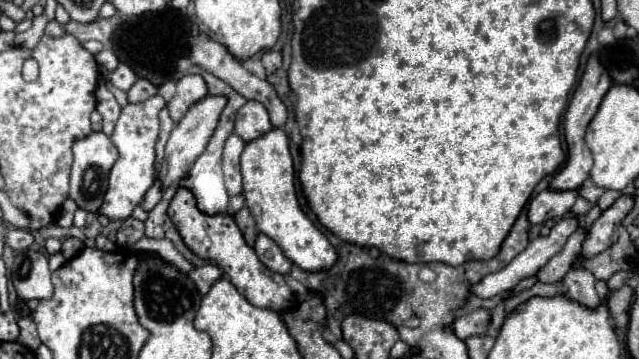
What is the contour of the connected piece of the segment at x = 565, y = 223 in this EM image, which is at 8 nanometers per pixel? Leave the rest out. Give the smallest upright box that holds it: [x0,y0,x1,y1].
[469,218,577,298]

